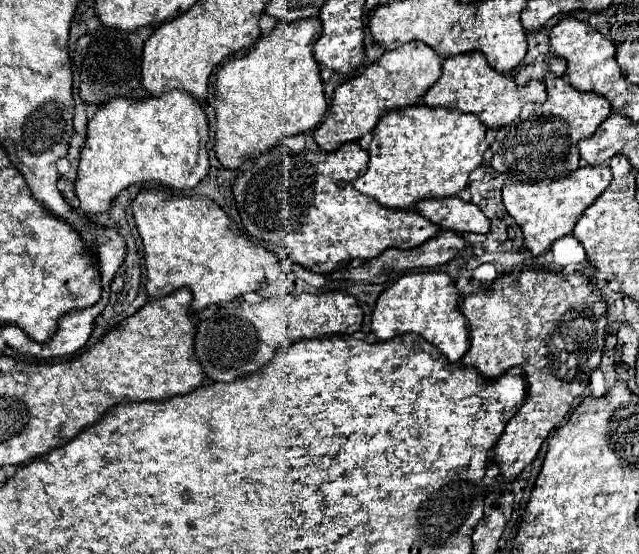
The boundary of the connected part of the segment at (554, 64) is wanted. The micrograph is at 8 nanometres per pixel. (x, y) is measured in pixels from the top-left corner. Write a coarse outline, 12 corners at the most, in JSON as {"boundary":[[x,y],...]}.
{"boundary":[[548,55],[546,69],[562,77],[566,73],[566,61]]}

